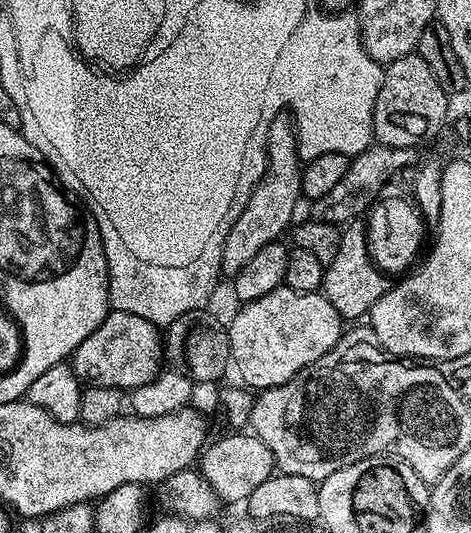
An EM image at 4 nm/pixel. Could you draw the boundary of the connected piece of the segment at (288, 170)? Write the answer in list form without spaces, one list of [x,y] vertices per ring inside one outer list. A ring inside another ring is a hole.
[[[281,113],[267,132],[266,171],[251,192],[246,207],[227,234],[223,243],[221,274],[232,276],[244,268],[264,246],[278,241],[281,233],[294,225],[293,213],[303,202],[301,172],[303,159],[297,155],[297,132],[295,123],[288,113]]]

